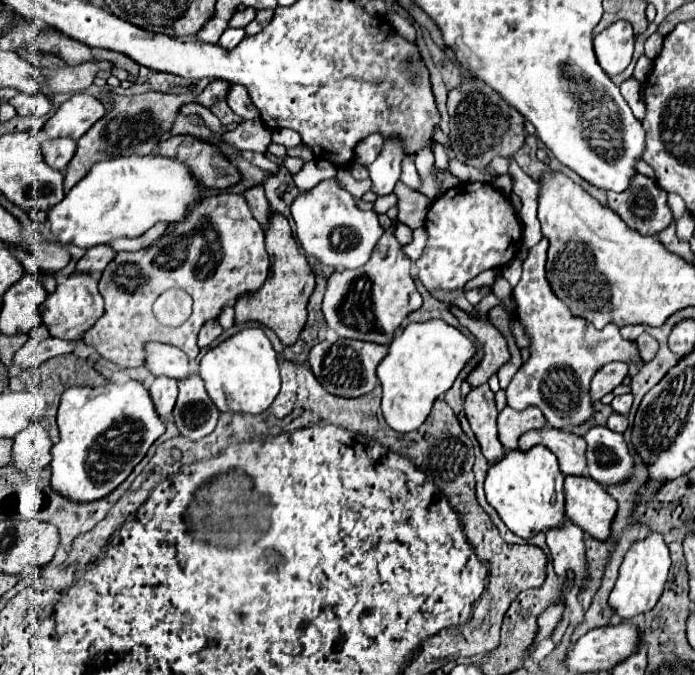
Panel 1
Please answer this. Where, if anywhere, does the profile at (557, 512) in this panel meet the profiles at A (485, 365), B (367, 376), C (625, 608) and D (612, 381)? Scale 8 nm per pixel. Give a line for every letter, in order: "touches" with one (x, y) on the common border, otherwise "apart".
A: apart
B: apart
C: apart
D: apart

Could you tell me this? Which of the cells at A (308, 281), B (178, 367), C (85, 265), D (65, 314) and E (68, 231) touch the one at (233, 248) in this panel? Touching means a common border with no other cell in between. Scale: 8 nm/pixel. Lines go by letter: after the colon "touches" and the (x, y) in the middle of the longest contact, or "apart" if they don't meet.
A: touches (266, 275)
B: touches (165, 343)
C: touches (107, 264)
D: touches (103, 308)
E: touches (185, 212)

